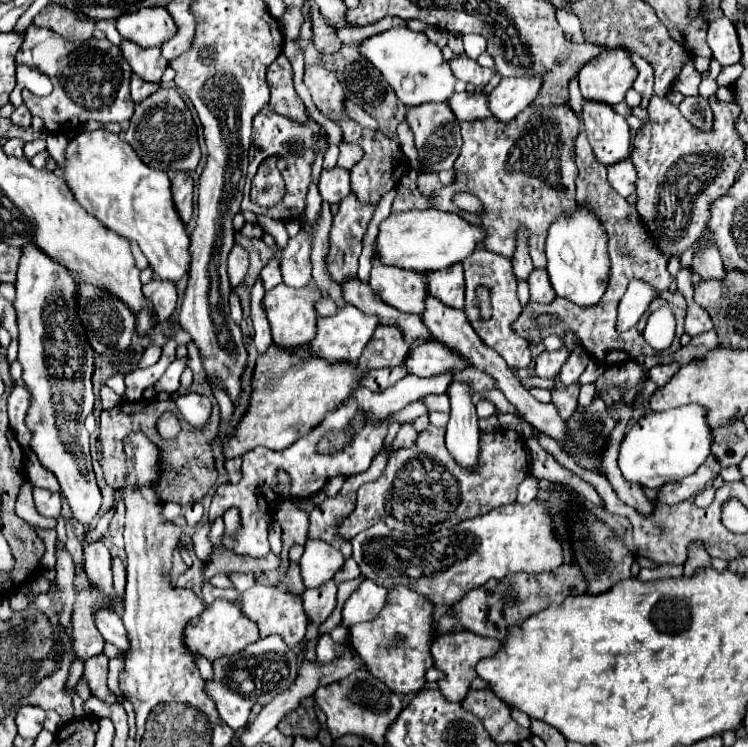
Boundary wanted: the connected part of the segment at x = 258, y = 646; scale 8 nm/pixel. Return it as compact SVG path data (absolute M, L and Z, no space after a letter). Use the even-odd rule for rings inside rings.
M271 634L253 642L233 656L221 656L213 662L215 676L205 682L205 694L215 702L215 708L233 730L239 730L247 725L249 712L253 704L269 704L277 694L289 690L289 686L297 680L299 660L297 652L285 644L279 634ZM243 696L243 698L239 698Z

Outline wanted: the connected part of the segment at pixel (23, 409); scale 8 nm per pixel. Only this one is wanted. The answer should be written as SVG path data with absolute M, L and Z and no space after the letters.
M15 386L15 390L9 394L7 402L9 402L9 422L11 422L11 430L13 430L15 438L17 438L17 442L23 448L29 448L31 432L25 426L25 418L27 418L29 406L31 406L29 390L25 390L21 386Z

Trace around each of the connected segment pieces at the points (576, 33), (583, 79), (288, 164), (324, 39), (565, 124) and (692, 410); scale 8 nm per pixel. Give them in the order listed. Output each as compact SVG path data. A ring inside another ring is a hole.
M557 9L556 18L561 28L565 29L566 32L571 32L575 44L583 44L585 42L583 34L581 34L580 21L577 16L566 10Z
M607 48L579 70L579 86L581 86L581 94L585 100L599 100L611 106L625 100L627 90L633 86L637 78L637 68L633 66L631 56L625 52L627 50L623 48Z
M263 108L255 118L253 118L253 148L255 148L255 154L249 162L249 170L247 170L247 184L245 184L245 192L243 192L243 200L241 200L241 210L249 210L249 212L255 212L255 214L265 214L269 218L275 218L275 220L295 220L303 214L303 208L305 208L305 196L307 196L307 186L311 182L311 162L313 162L313 156L315 156L315 142L317 142L317 134L319 134L319 126L315 120L309 120L305 126L297 126L297 122L289 122L287 118L281 118L279 114L273 114L273 110L269 108ZM273 154L279 154L283 160L277 162L277 168L285 180L285 196L283 200L275 206L275 208L259 208L257 204L253 204L249 200L249 184L251 184L251 178L255 176L257 172L257 166L261 160L265 160L267 156L273 156Z
M311 6L311 24L313 24L313 40L311 44L317 48L319 54L333 54L341 48L341 40L335 36L335 28L327 26L321 16L317 6Z
M555 104L555 106L527 106L521 114L517 114L511 122L503 124L495 118L483 118L483 120L471 120L471 122L461 122L461 136L463 136L463 148L459 158L455 160L454 170L456 174L455 182L451 186L443 186L439 178L431 172L421 172L419 174L419 190L423 194L433 194L433 200L437 210L443 212L457 213L457 206L453 204L455 192L471 192L477 196L483 204L481 214L472 214L459 211L459 216L467 218L473 224L481 224L489 238L485 238L485 248L491 252L497 252L501 256L511 258L513 248L515 248L515 230L517 226L525 226L531 230L531 240L529 240L529 254L533 260L535 268L545 268L545 234L547 228L551 226L553 218L557 218L559 212L569 212L575 206L575 178L577 178L577 166L575 166L575 154L573 146L577 140L581 128L579 116L571 110L569 104Z
M689 404L669 412L651 412L645 414L623 438L619 468L629 482L639 482L647 488L661 488L667 482L695 474L697 468L707 460L711 444L711 426L703 406Z

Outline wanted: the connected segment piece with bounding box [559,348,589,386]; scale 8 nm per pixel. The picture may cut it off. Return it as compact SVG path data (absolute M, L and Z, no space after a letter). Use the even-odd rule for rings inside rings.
M575 348L575 350L571 352L569 360L567 360L567 362L563 364L563 368L561 368L561 374L559 374L561 382L563 382L565 386L575 384L575 382L579 380L579 376L583 374L587 362L589 362L589 354L585 354L585 350L581 350L581 348Z

